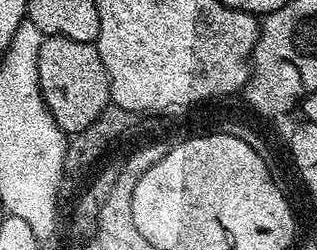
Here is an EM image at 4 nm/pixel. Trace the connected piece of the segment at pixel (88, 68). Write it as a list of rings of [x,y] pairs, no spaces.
[[[44,36],[41,50],[37,54],[37,78],[41,86],[43,101],[53,114],[57,126],[65,134],[85,130],[111,104],[111,79],[107,77],[105,62],[101,62],[98,47],[92,42],[77,42],[64,36]]]

